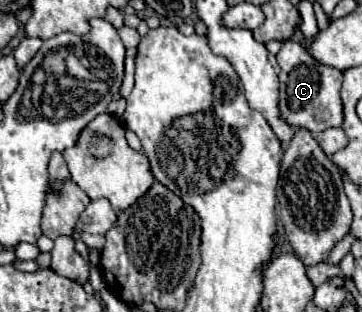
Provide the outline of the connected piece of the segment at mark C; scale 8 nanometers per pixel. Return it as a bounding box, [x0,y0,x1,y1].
[276,39,342,133]

